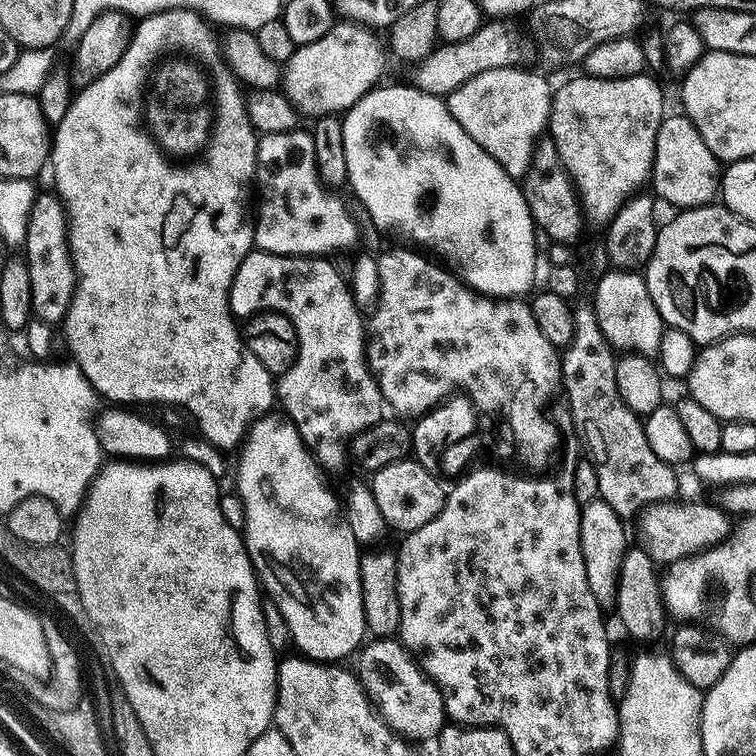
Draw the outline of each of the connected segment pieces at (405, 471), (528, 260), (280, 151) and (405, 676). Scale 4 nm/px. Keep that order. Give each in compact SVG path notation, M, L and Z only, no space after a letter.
M405 458L394 462L385 468L379 468L376 472L371 473L370 487L374 494L374 502L378 502L378 510L382 510L382 518L389 529L397 528L400 534L416 532L426 522L430 522L444 509L446 499L446 488L439 484L437 473L423 468L415 458Z
M404 84L384 87L377 86L367 92L343 117L350 188L356 191L378 227L401 232L425 244L429 253L445 256L459 279L472 291L493 298L523 297L536 276L538 259L538 229L524 201L523 187L458 126L441 97Z
M293 130L290 132L266 132L259 137L256 146L256 178L254 181L255 187L258 189L258 196L260 192L260 209L255 209L254 212L254 244L259 251L273 252L279 256L315 256L317 258L323 257L325 254L332 254L328 252L336 252L341 250L342 235L355 231L355 222L352 221L352 216L348 213L348 208L339 200L339 195L333 194L325 185L320 182L320 175L316 172L316 159L314 158L314 142L312 141L311 131Z
M376 638L359 649L358 679L368 693L368 699L393 732L409 741L439 737L446 724L444 695L433 680L424 675L407 648L396 638Z

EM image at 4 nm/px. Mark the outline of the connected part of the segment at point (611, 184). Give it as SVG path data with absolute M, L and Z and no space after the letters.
M579 74L568 80L552 97L552 113L548 115L547 131L560 155L560 163L576 186L582 211L589 221L611 221L616 211L637 191L640 183L652 174L652 159L656 157L658 126L663 122L664 92L648 77L648 74L607 80L587 74Z

